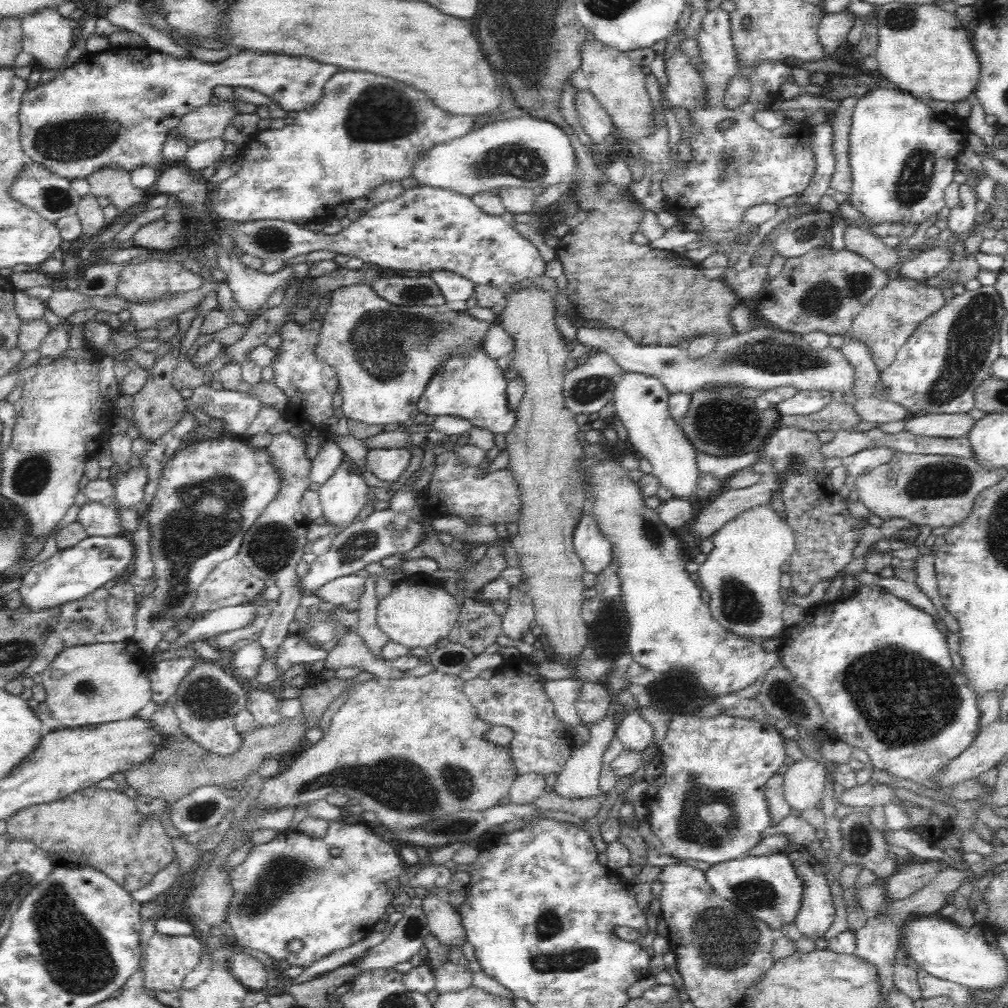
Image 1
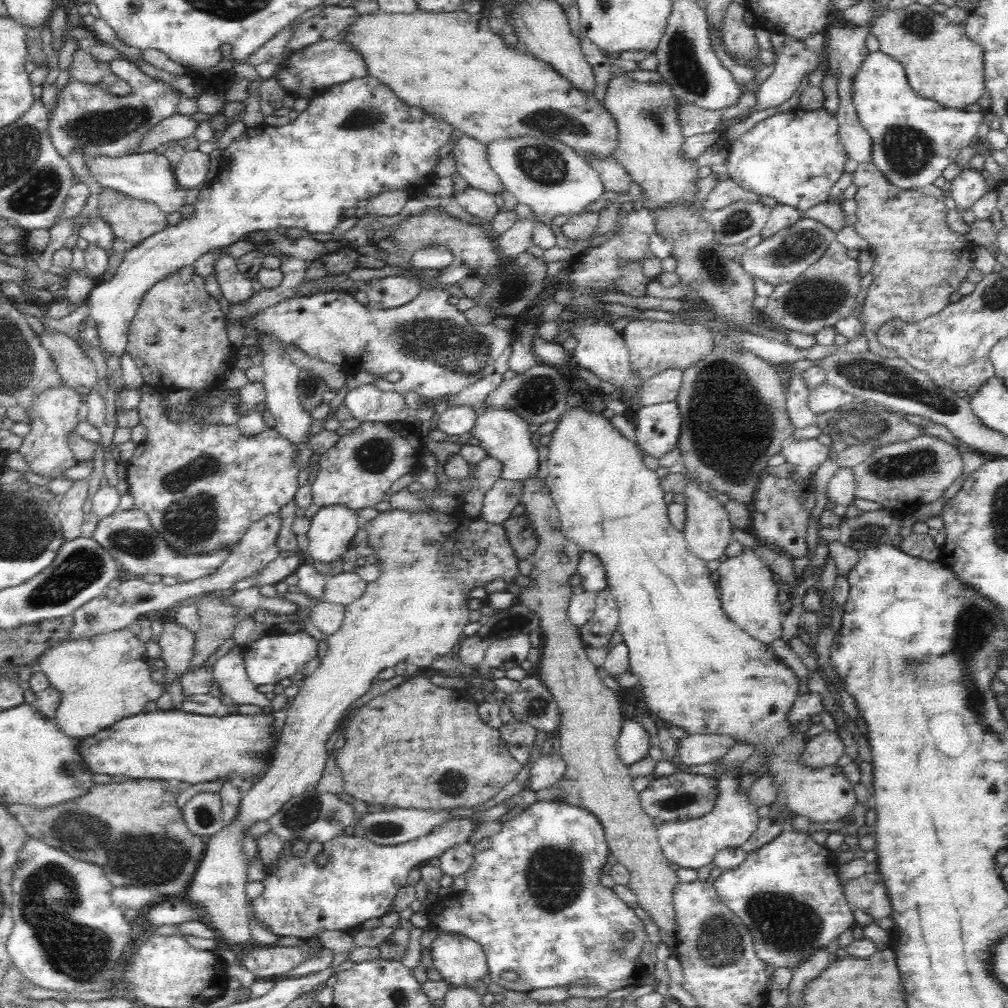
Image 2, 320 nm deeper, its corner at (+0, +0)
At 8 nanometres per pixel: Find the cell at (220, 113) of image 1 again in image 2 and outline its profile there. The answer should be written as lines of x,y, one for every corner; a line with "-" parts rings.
174,113
172,116
165,118
161,123
150,128
140,144
136,146
136,153
155,151
163,144
168,144
172,140
182,140
188,136
194,135
196,126
199,122
192,120
190,115

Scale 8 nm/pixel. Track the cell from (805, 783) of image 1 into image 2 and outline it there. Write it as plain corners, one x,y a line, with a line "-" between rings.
825,730
808,740
802,761
810,767
821,768
837,764
844,756
845,746
838,732

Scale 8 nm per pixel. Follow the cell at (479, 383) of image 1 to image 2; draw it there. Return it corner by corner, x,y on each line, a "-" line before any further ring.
476,408
477,419
472,430
473,437
480,440
481,447
488,456
503,464
502,478
512,481
526,481
536,477
540,458
536,437
528,429
528,423
520,415
506,409

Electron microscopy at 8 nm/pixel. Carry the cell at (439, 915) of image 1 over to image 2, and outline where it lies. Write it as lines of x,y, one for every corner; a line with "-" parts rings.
440,933
431,944
434,968
451,987
470,987
490,974
482,947
462,935

